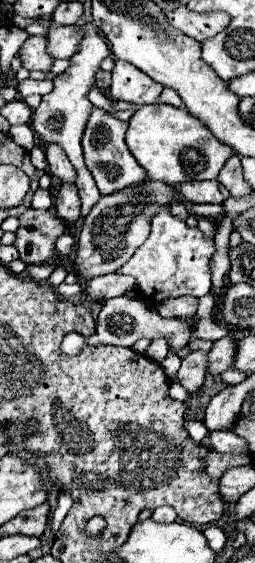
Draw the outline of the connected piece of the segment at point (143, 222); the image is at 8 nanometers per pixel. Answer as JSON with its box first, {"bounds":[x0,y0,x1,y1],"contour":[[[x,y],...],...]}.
{"bounds":[75,180,181,284],"contour":[[[147,180],[145,184],[125,188],[111,196],[101,196],[101,200],[91,208],[89,216],[83,218],[83,228],[75,256],[75,270],[79,276],[79,284],[115,272],[119,266],[123,266],[135,254],[135,250],[147,240],[151,216],[161,206],[169,206],[171,200],[181,200],[175,194],[173,186],[155,180]]]}

